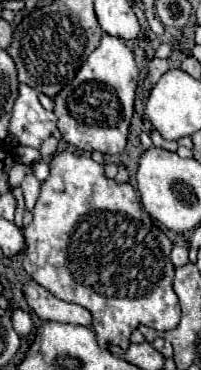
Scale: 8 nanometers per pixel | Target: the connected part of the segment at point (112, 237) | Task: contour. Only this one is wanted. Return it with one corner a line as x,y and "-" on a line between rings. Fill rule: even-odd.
65,150
53,156
51,176
41,182
41,194
33,208
33,222
23,228
23,236
27,240
23,258
25,272
59,300
79,304
91,312
91,328
101,348
119,346
127,350
129,336
139,324
159,332
179,324
181,308
173,292
175,266
169,260
173,242
165,232
149,232
149,228
141,224
141,200
133,186
107,178
103,164
97,164
89,154
75,156

